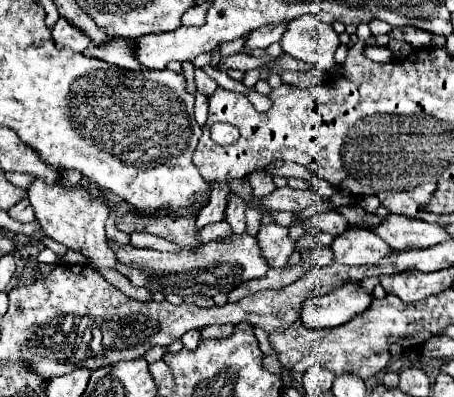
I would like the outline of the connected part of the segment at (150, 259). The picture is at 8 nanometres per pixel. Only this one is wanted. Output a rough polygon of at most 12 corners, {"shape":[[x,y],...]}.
{"shape":[[247,231],[179,253],[113,245],[151,293],[231,293],[269,271]]}

